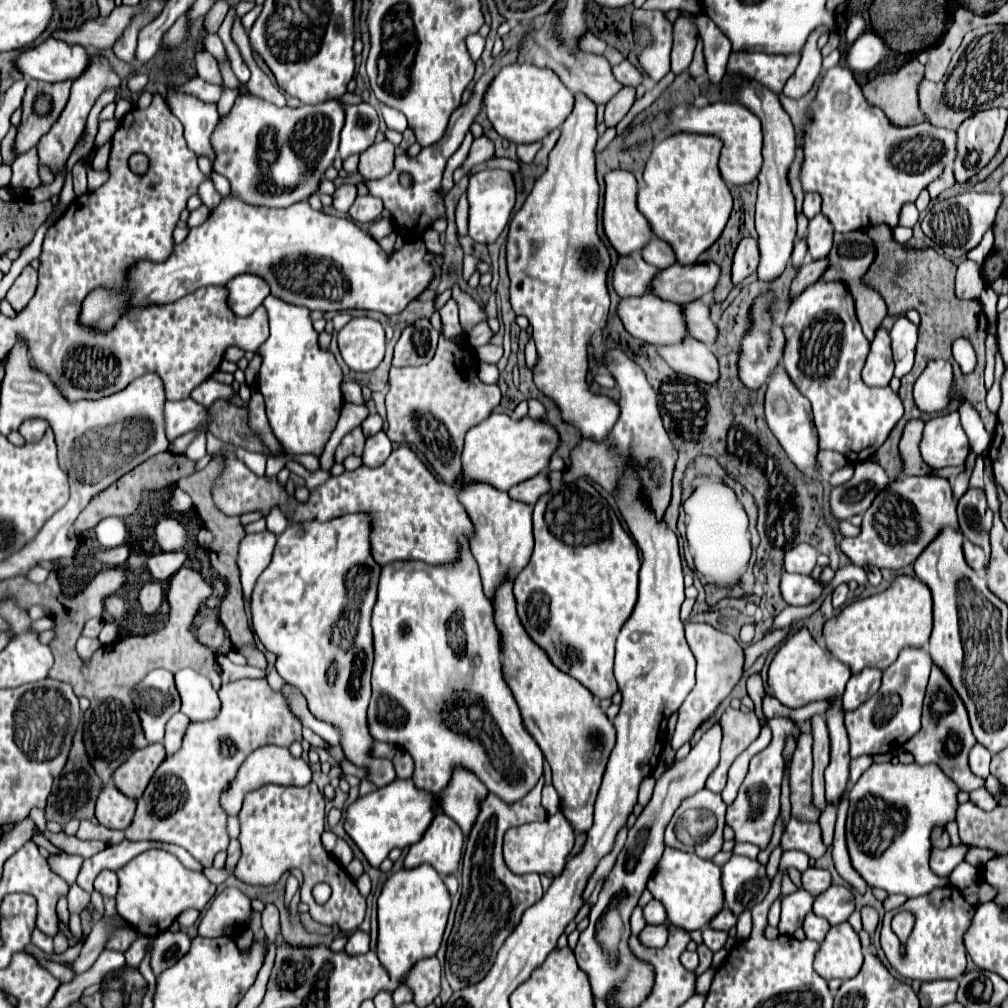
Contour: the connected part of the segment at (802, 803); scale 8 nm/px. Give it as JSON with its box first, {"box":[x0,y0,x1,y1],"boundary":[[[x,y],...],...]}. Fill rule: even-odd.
{"box":[790,734,820,822],"boundary":[[[800,734],[798,746],[792,756],[790,766],[790,800],[792,816],[814,822],[820,818],[820,812],[812,806],[812,736]]]}

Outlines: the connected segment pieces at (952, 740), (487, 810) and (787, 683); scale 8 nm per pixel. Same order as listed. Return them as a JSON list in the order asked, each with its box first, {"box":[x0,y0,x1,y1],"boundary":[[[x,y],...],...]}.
[{"box":[902,666,984,792],"boundary":[[[932,666],[926,698],[924,698],[924,712],[922,712],[922,728],[916,736],[912,736],[902,748],[910,752],[916,760],[916,764],[938,764],[944,774],[964,792],[972,792],[976,788],[984,786],[984,780],[978,776],[972,776],[968,768],[968,750],[976,744],[976,738],[970,730],[966,708],[956,694],[956,690],[950,686],[948,678],[940,672],[940,668]]]},{"box":[444,778,546,992],"boundary":[[[544,778],[538,780],[538,784],[532,788],[532,792],[528,792],[528,796],[524,796],[514,804],[506,804],[492,792],[488,792],[486,800],[480,802],[480,812],[474,822],[474,828],[470,830],[470,838],[464,852],[462,902],[458,906],[458,910],[462,912],[456,916],[454,928],[446,944],[444,970],[446,970],[446,980],[454,992],[480,982],[488,974],[488,970],[494,964],[496,952],[500,950],[508,934],[518,926],[524,910],[534,906],[536,900],[542,898],[540,876],[538,874],[516,876],[514,872],[508,870],[502,858],[502,838],[508,828],[546,818],[546,810],[541,804],[542,786]]]},{"box":[768,626,850,708],"boundary":[[[800,626],[800,630],[790,634],[776,652],[768,670],[768,686],[784,706],[800,708],[812,700],[826,700],[834,694],[842,694],[850,676],[850,668],[840,660],[828,658],[828,652],[816,644],[804,626]]]}]

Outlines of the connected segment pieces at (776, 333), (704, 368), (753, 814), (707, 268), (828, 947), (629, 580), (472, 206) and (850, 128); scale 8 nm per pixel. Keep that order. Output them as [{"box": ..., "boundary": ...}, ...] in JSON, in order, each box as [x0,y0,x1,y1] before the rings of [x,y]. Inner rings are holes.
[{"box":[740,296,784,390],"boundary":[[[770,296],[756,300],[752,308],[754,326],[740,346],[740,380],[752,390],[766,384],[772,368],[782,360],[784,350],[784,334],[782,328],[772,324],[766,312],[768,302]]]},{"box":[656,338,718,382],"boundary":[[[696,338],[680,340],[680,344],[656,346],[658,354],[666,360],[666,364],[690,378],[700,382],[716,382],[718,380],[718,360],[712,354],[710,346],[698,342]]]},{"box":[726,718,794,850],"boundary":[[[772,718],[768,720],[768,726],[772,730],[772,742],[752,758],[748,776],[740,786],[738,798],[734,800],[734,804],[728,806],[728,812],[726,812],[726,824],[732,826],[732,830],[736,832],[736,842],[750,842],[760,846],[760,850],[768,846],[776,818],[780,814],[781,785],[782,776],[784,776],[782,748],[784,748],[786,736],[794,731],[794,722],[788,718]]]},{"box":[652,262,720,304],"boundary":[[[712,262],[708,264],[690,264],[680,266],[672,264],[664,270],[658,270],[652,278],[652,292],[674,304],[688,304],[688,300],[700,298],[714,290],[720,278],[720,268]]]},{"box":[814,922,862,980],"boundary":[[[848,922],[832,926],[828,936],[820,944],[820,950],[814,958],[814,970],[824,978],[848,980],[860,972],[862,966],[862,946],[858,934]]]},{"box":[514,480,640,698],"boundary":[[[578,480],[578,482],[572,482],[572,484],[562,484],[558,490],[550,490],[546,492],[544,496],[540,496],[540,500],[536,502],[534,506],[534,516],[532,516],[532,522],[534,522],[534,552],[532,552],[532,558],[530,558],[530,564],[518,574],[516,582],[514,582],[514,596],[516,596],[516,604],[518,604],[518,618],[524,626],[524,630],[528,632],[528,636],[548,654],[550,662],[570,674],[572,678],[576,678],[582,686],[586,686],[596,698],[612,698],[612,694],[618,690],[616,686],[616,680],[614,680],[614,674],[612,674],[612,666],[614,666],[614,642],[616,642],[616,636],[622,628],[622,624],[628,620],[628,616],[632,614],[632,608],[636,604],[636,592],[638,592],[638,570],[640,570],[640,556],[638,556],[638,548],[634,544],[634,540],[630,538],[630,534],[622,528],[616,512],[610,508],[610,504],[600,496],[598,490],[594,490],[594,486],[588,482],[588,480]],[[544,592],[546,598],[548,598],[548,620],[546,624],[540,624],[540,598],[536,598],[536,594]]]},{"box":[468,170,516,244],"boundary":[[[482,170],[472,174],[468,184],[468,236],[482,244],[496,242],[496,238],[510,220],[514,200],[516,200],[516,188],[510,172]]]},{"box":[802,66,944,232],"boundary":[[[846,66],[830,68],[820,78],[802,132],[802,190],[822,196],[822,214],[836,232],[866,230],[876,224],[896,228],[902,204],[914,202],[944,170],[940,162],[944,154],[944,128],[936,128],[928,122],[908,128],[890,124],[880,108],[864,100],[854,74]]]}]

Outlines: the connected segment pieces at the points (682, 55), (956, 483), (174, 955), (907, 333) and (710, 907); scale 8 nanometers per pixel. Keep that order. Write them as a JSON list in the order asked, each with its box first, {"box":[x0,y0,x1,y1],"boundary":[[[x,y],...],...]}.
[{"box":[672,16,698,74],"boundary":[[[680,16],[674,22],[674,46],[672,46],[672,72],[674,74],[688,70],[692,62],[694,46],[696,46],[696,36],[698,36],[698,30],[690,18]]]},{"box":[952,470,970,500],"boundary":[[[970,470],[962,472],[960,476],[956,476],[952,480],[952,492],[954,492],[954,500],[960,500],[960,496],[968,490],[968,478],[970,478]]]},{"box":[150,932,190,976],"boundary":[[[162,932],[152,942],[152,954],[150,954],[150,966],[154,976],[160,976],[170,964],[180,960],[190,948],[190,938],[184,932]]]},{"box":[890,316,918,378],"boundary":[[[900,316],[890,330],[892,352],[894,352],[894,362],[896,362],[896,370],[894,370],[896,378],[902,378],[912,370],[914,350],[916,350],[916,334],[918,334],[916,326],[906,316]]]},{"box":[646,848,724,932],"boundary":[[[664,848],[664,854],[656,866],[656,872],[650,876],[646,888],[652,896],[664,904],[666,916],[672,924],[692,932],[708,926],[708,922],[724,908],[724,894],[720,886],[720,866],[710,860],[702,860],[696,854],[680,852],[674,848]]]}]

